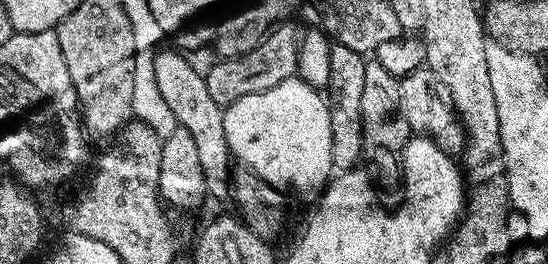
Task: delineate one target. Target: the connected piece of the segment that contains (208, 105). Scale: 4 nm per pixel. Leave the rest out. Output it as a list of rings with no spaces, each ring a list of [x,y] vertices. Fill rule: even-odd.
[[[162,49],[153,59],[155,80],[159,80],[159,92],[163,92],[163,100],[167,100],[167,104],[175,112],[177,125],[187,128],[187,132],[191,132],[195,139],[203,168],[206,195],[210,199],[228,199],[231,194],[231,171],[234,169],[235,159],[229,151],[227,132],[223,132],[225,111],[222,106],[215,104],[215,99],[209,94],[204,73],[200,69],[197,71],[185,59],[188,57],[184,53],[176,49],[164,50]]]

